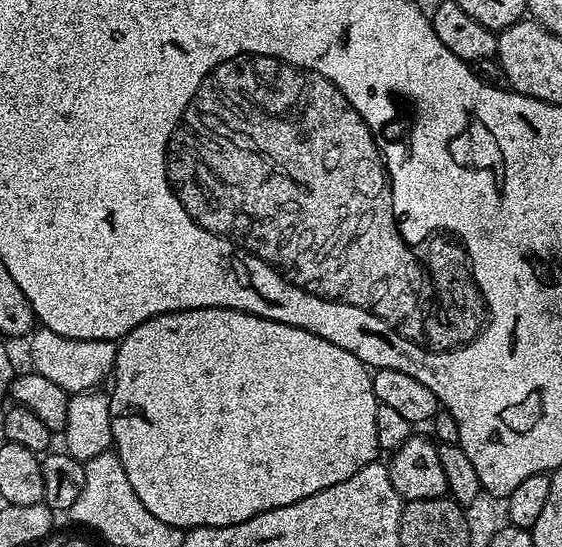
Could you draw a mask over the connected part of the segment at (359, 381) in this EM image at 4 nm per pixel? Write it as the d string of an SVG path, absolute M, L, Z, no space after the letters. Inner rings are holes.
M225 307L159 315L138 325L119 340L117 346L114 368L116 384L108 400L114 452L142 505L167 525L183 529L238 525L242 521L250 521L250 517L258 513L266 513L282 505L294 505L322 489L330 489L330 485L346 481L346 477L358 473L358 469L368 463L377 462L381 449L374 426L374 413L378 404L372 388L372 376L373 372L362 360L354 357L354 353L334 345L334 341L326 341L326 337L318 337L306 329L291 327L273 319Z

